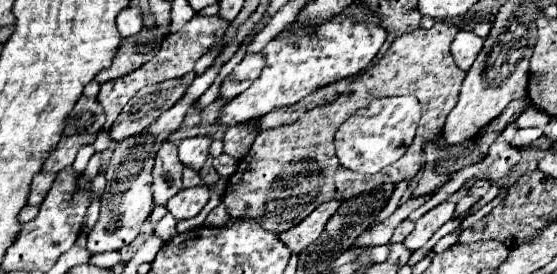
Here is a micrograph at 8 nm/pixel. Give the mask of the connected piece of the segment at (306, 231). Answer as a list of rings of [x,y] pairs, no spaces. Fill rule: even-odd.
[[[330,200],[320,204],[304,222],[300,222],[298,226],[290,228],[288,232],[282,232],[278,238],[292,250],[292,252],[300,252],[304,248],[308,248],[324,230],[324,224],[328,222],[328,218],[336,212],[336,208],[340,206],[338,200]]]

